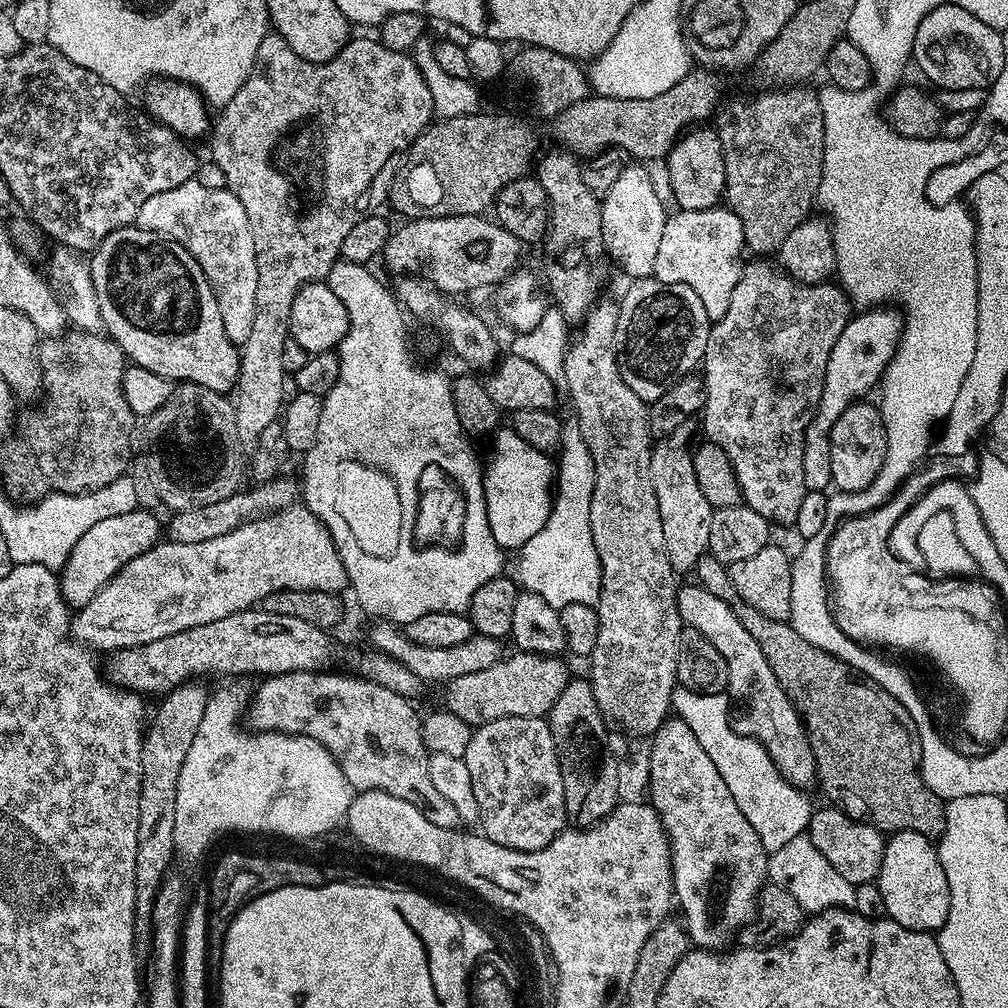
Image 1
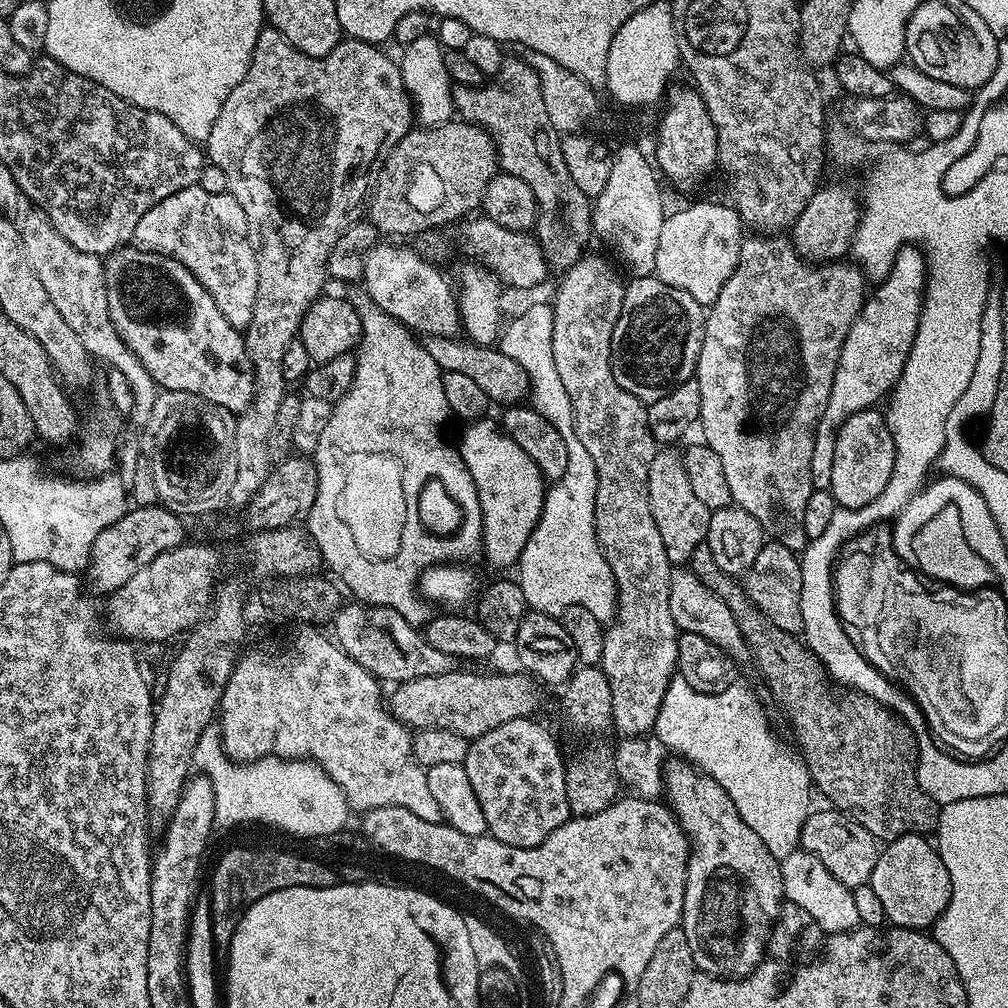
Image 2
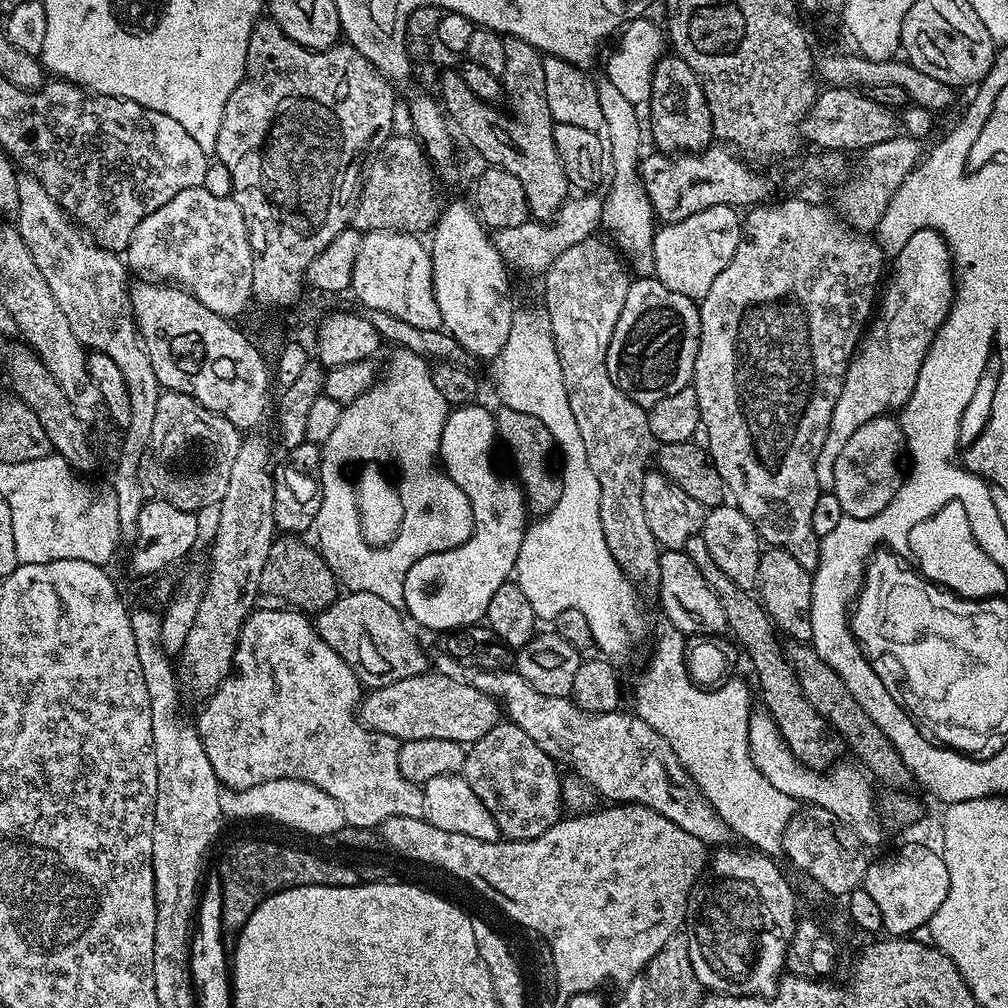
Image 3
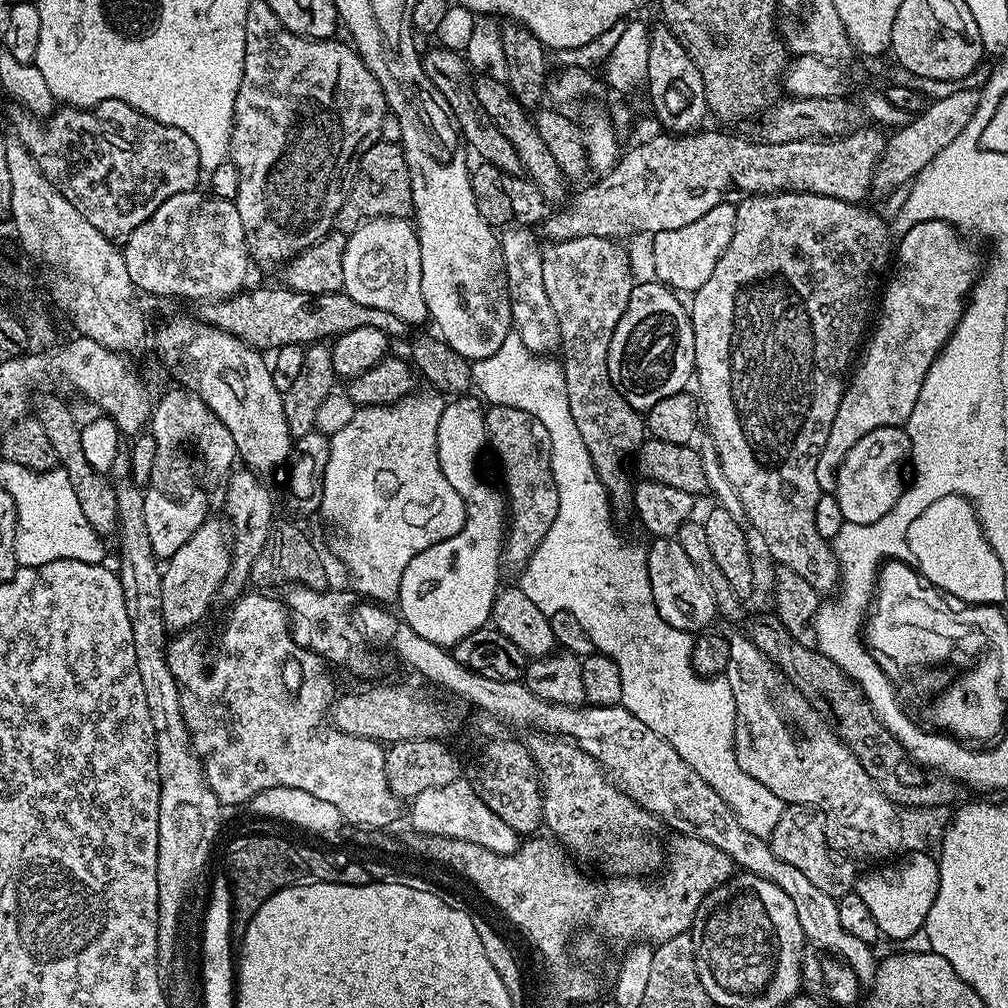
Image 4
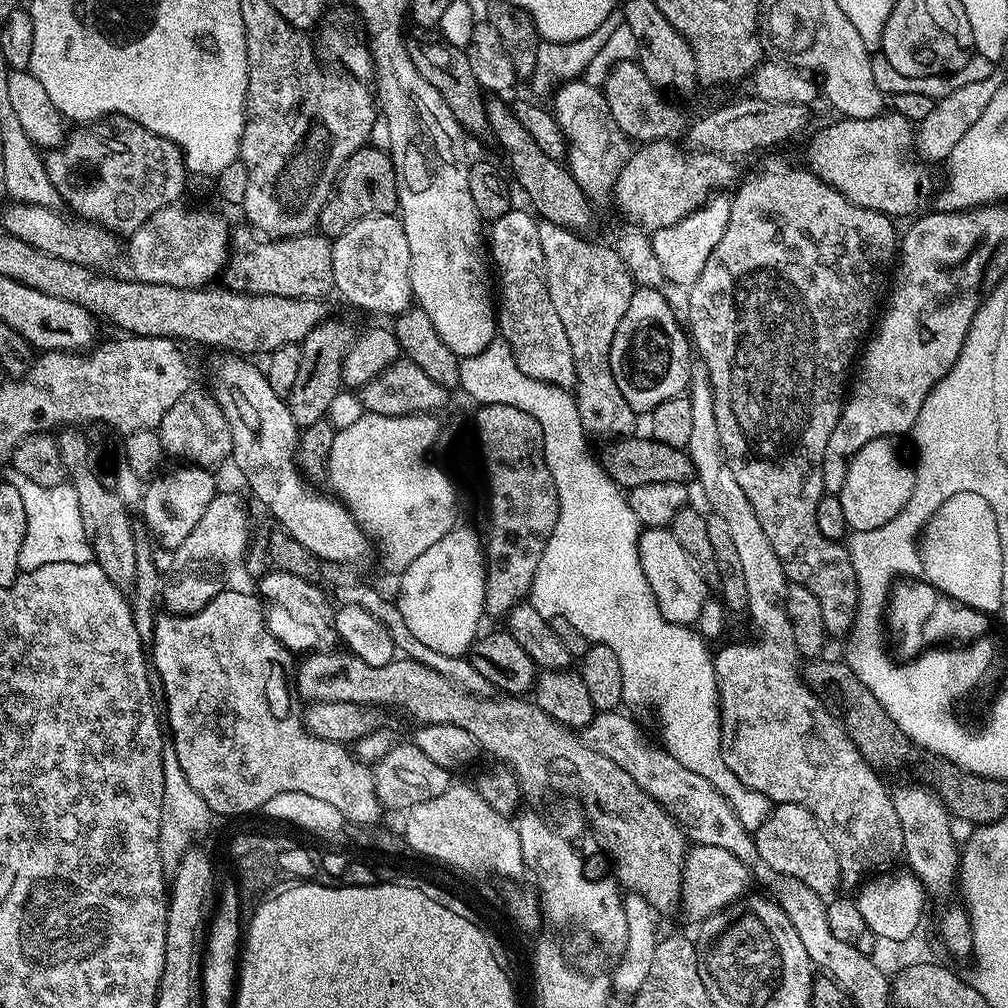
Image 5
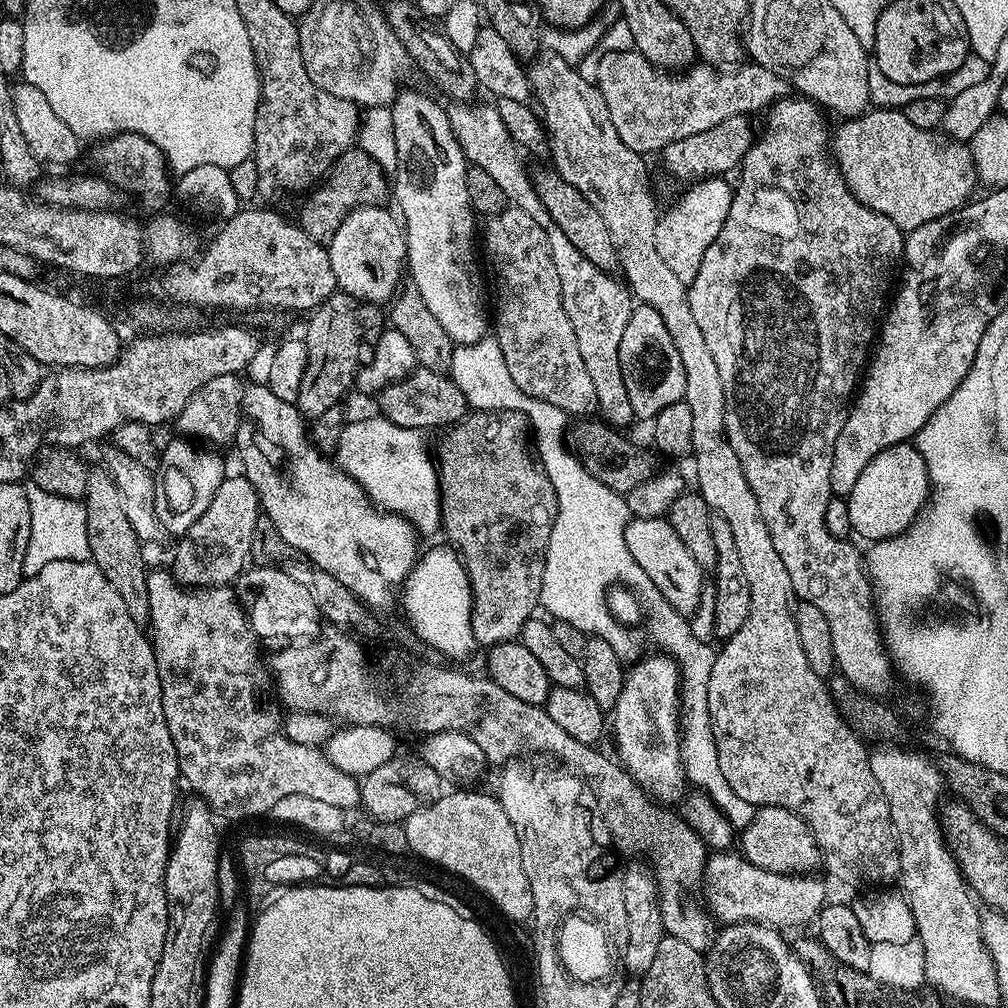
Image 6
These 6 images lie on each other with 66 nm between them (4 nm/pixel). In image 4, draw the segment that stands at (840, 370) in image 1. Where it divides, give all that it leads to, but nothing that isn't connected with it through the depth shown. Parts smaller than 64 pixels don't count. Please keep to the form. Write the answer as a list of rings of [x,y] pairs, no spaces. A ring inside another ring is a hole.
[[[945,220],[918,222],[913,228],[902,233],[899,239],[894,252],[894,267],[891,269],[892,281],[889,282],[888,289],[887,284],[883,289],[884,305],[881,308],[879,305],[878,308],[880,321],[877,322],[876,329],[874,324],[859,353],[858,363],[855,365],[856,373],[854,368],[847,381],[842,402],[838,402],[838,414],[834,414],[834,426],[830,426],[826,446],[822,446],[822,454],[818,454],[818,486],[824,494],[835,493],[838,470],[846,454],[850,454],[854,442],[858,442],[858,438],[862,438],[862,434],[866,434],[869,428],[873,425],[878,428],[882,426],[899,428],[907,425],[914,410],[914,402],[918,402],[918,390],[922,390],[922,382],[930,366],[938,358],[945,342],[951,338],[952,331],[958,326],[968,297],[982,275],[982,260],[980,264],[980,256],[976,253],[975,246],[968,241],[971,239],[965,238],[959,228],[947,224]]]

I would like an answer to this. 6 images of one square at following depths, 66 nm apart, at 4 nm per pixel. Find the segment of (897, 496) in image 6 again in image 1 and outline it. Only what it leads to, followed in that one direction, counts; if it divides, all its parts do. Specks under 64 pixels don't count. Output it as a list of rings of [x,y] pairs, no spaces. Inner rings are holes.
[[[875,403],[852,404],[830,430],[830,474],[835,487],[846,492],[868,488],[882,470],[886,446],[886,426]]]

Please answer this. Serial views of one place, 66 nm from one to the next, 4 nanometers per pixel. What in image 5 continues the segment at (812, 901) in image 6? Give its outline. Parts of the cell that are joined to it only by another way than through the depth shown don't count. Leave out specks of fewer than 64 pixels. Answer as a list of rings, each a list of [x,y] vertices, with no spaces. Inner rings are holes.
[[[698,844],[688,849],[680,877],[679,907],[695,922],[703,922],[715,912],[723,912],[749,891],[750,870],[730,850]]]

